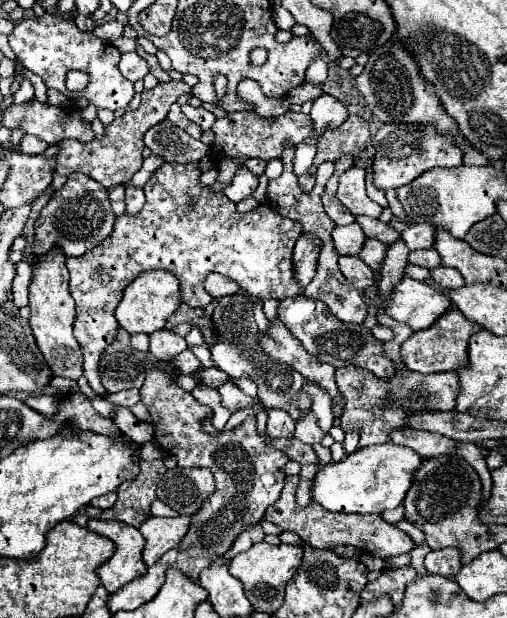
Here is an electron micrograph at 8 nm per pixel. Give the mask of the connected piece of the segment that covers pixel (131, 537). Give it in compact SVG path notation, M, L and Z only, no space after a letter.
M91 519L87 523L87 529L109 537L117 547L115 555L97 569L109 593L119 591L125 583L131 583L147 571L147 565L143 563L143 537L137 527L121 521Z

